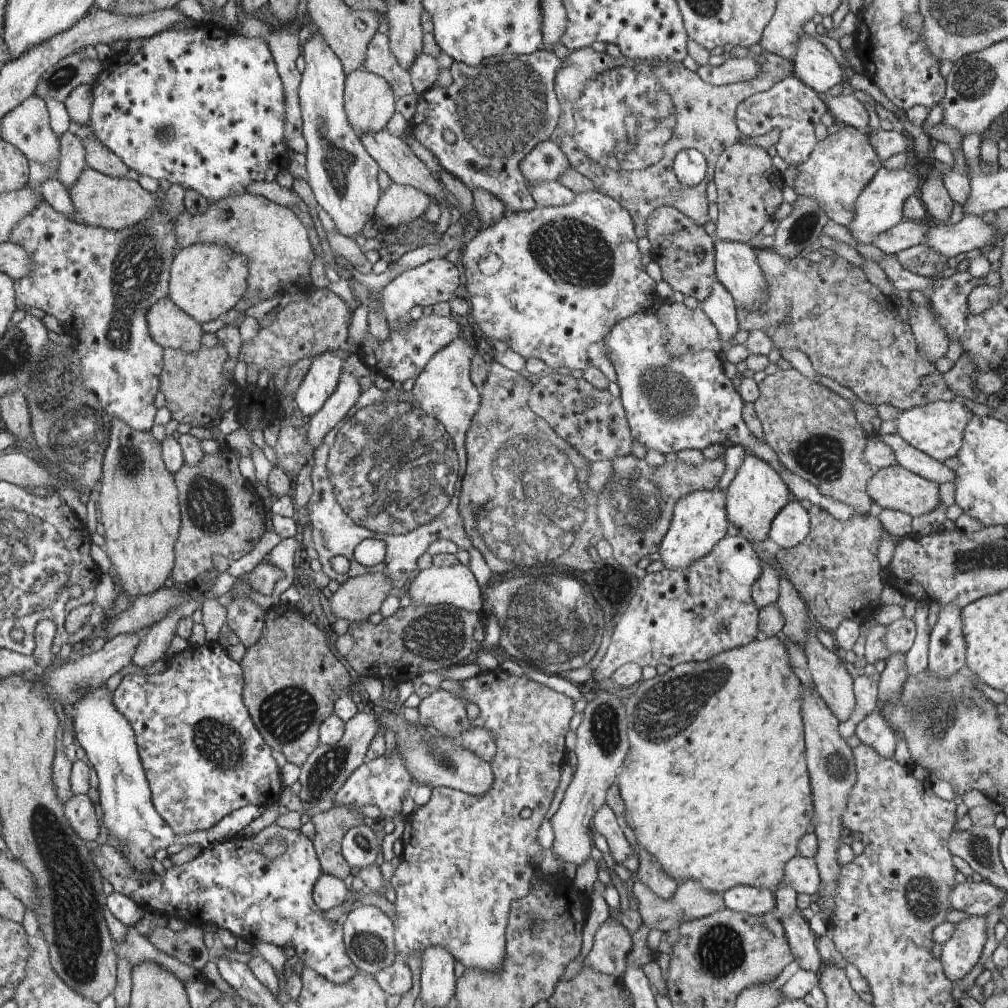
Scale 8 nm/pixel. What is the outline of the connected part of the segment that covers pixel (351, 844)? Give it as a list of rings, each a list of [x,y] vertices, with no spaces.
[[[362,824],[352,827],[341,842],[341,853],[353,870],[368,867],[378,858],[380,844],[374,829]]]

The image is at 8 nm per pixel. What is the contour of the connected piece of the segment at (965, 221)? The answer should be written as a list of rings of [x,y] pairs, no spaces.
[[[966,215],[955,225],[944,226],[932,222],[925,244],[950,258],[962,252],[966,254],[974,248],[980,250],[992,242],[999,244],[1002,240],[993,223],[988,224],[976,215]]]

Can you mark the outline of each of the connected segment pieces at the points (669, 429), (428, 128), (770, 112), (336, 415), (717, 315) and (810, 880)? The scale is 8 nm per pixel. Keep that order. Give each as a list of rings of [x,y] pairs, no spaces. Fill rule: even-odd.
[[[637,312],[616,324],[607,337],[606,352],[617,372],[620,398],[628,414],[634,440],[646,450],[660,454],[677,454],[681,450],[704,450],[712,444],[741,446],[765,460],[785,481],[796,499],[810,500],[839,521],[858,515],[852,505],[825,497],[811,482],[790,472],[781,463],[777,452],[767,443],[760,443],[750,434],[742,420],[742,398],[734,390],[730,378],[722,370],[722,362],[712,349],[698,351],[698,356],[672,358],[662,352],[669,342],[667,326],[655,313]]]
[[[542,48],[531,55],[498,55],[483,60],[476,66],[454,61],[449,68],[452,84],[446,88],[429,88],[417,97],[415,114],[409,122],[411,134],[430,152],[436,155],[441,166],[459,178],[472,192],[484,189],[500,199],[514,213],[532,211],[536,201],[525,177],[521,174],[521,160],[540,142],[552,141],[556,126],[561,123],[563,104],[557,95],[558,71],[565,67],[565,59],[558,51]],[[447,130],[454,132],[456,140],[452,144],[444,141],[442,135]]]
[[[792,76],[777,82],[770,90],[749,96],[737,108],[736,117],[741,133],[752,139],[758,139],[778,129],[781,134],[775,144],[777,154],[790,166],[797,167],[808,160],[816,146],[814,132],[816,126],[821,123],[822,116],[829,117],[829,110],[822,96],[806,86],[798,77]]]
[[[342,372],[337,390],[329,396],[324,406],[316,415],[312,415],[309,422],[309,439],[314,450],[322,442],[322,439],[342,418],[350,412],[350,408],[356,404],[361,394],[360,382],[351,372]]]
[[[720,281],[713,284],[713,289],[706,297],[706,300],[700,303],[704,312],[710,317],[710,320],[717,327],[721,335],[721,350],[723,354],[732,348],[732,338],[738,332],[738,320],[736,319],[736,301],[729,289]]]
[[[798,854],[789,860],[785,868],[783,882],[776,888],[776,890],[778,890],[782,885],[790,885],[797,893],[806,893],[813,896],[821,887],[820,883],[821,878],[819,877],[819,870],[815,857],[803,857],[802,855]]]

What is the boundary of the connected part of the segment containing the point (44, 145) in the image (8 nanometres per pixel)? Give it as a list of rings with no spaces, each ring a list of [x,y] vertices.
[[[36,94],[29,96],[24,103],[20,103],[6,116],[3,116],[1,118],[1,138],[21,149],[30,161],[40,164],[49,162],[53,172],[57,174],[61,166],[61,142],[50,127],[48,109],[46,109],[46,102],[42,97],[38,97]]]

